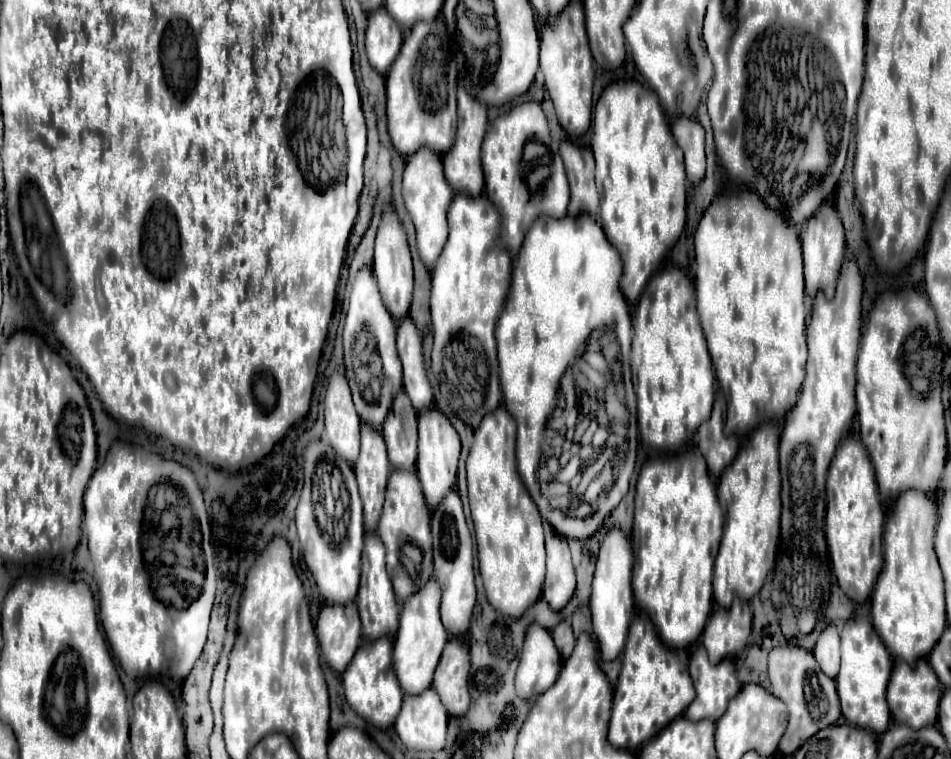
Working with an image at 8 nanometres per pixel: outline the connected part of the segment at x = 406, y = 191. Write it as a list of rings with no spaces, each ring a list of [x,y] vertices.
[[[418,148],[412,156],[406,158],[402,196],[404,196],[406,210],[408,210],[414,226],[416,226],[420,258],[428,268],[434,268],[434,264],[442,252],[442,246],[446,244],[446,238],[448,238],[446,210],[448,210],[448,204],[452,202],[452,196],[454,196],[450,184],[444,178],[442,160],[440,160],[440,154],[436,150]]]

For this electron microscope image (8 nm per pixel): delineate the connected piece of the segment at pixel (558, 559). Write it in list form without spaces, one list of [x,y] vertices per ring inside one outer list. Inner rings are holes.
[[[546,530],[546,554],[548,562],[546,562],[546,582],[542,598],[554,610],[560,610],[568,604],[576,588],[568,540],[554,530]]]

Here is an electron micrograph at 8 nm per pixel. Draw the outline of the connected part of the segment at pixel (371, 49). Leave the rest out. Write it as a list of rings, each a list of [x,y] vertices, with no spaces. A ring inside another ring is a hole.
[[[380,6],[378,10],[368,14],[368,30],[366,30],[366,52],[372,68],[380,74],[386,74],[392,66],[392,60],[400,52],[402,46],[402,32],[396,20],[388,16],[386,8]]]

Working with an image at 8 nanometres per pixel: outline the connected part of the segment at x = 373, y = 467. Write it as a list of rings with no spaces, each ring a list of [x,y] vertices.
[[[362,422],[360,434],[362,448],[358,460],[354,462],[354,474],[364,504],[364,526],[368,532],[374,532],[384,504],[384,490],[390,476],[390,464],[380,430]]]

